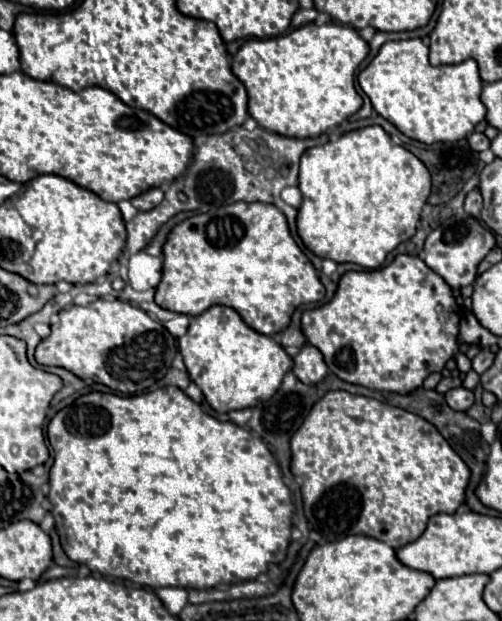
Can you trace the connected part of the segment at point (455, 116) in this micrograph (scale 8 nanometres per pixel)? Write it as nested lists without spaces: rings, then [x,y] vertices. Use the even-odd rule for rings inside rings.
[[[420,38],[386,42],[376,54],[376,58],[358,74],[358,84],[364,90],[364,94],[370,98],[374,110],[382,118],[392,122],[404,136],[424,144],[462,140],[474,130],[474,126],[480,120],[484,120],[484,114],[486,114],[486,108],[480,102],[482,80],[478,76],[476,62],[466,60],[452,66],[432,66],[428,62],[428,48],[422,44]]]

